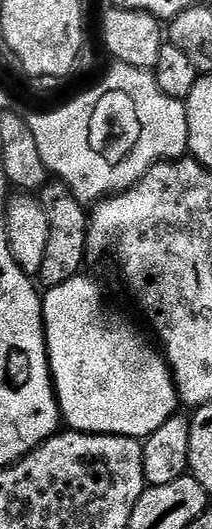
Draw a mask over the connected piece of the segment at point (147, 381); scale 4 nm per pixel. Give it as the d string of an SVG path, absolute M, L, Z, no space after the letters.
M82 274L63 282L63 286L55 286L44 293L41 309L45 319L45 348L49 352L49 371L53 373L53 391L57 393L57 404L61 408L62 421L72 431L94 432L97 436L129 436L132 440L141 440L144 437L155 434L167 418L171 418L179 408L177 399L177 387L173 381L173 372L169 369L169 363L165 361L164 355L156 347L152 348L143 337L137 336L137 332L117 312L112 312L105 305L105 296L101 288L92 280L88 274Z

